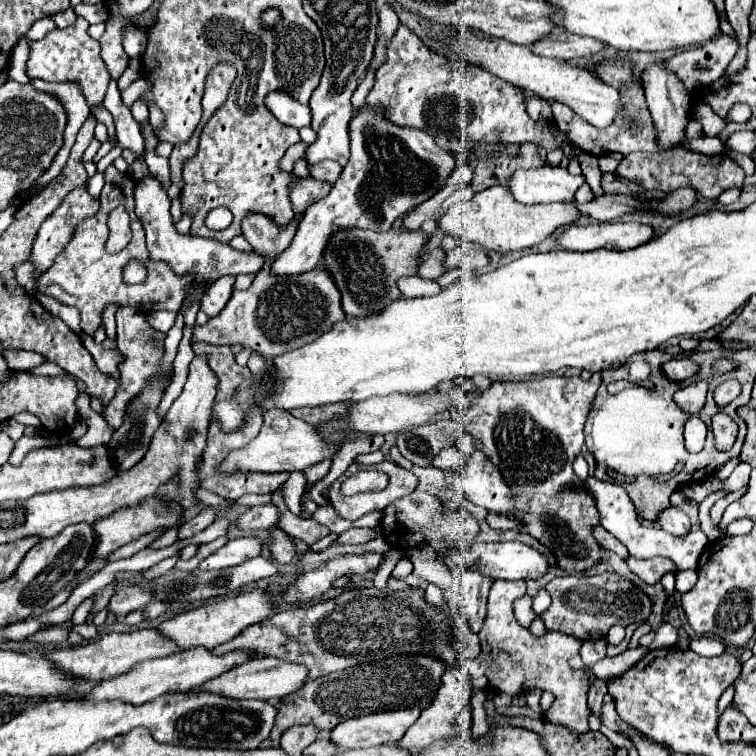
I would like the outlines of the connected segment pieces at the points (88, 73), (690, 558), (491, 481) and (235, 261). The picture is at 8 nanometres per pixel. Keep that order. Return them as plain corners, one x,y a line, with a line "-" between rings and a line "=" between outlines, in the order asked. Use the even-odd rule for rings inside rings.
78,18
74,26
64,30
52,30
42,40
30,42
30,58
26,62
26,74
30,78
44,78
50,82
58,80
76,80
84,94
88,106
102,104
108,84
111,81
108,68
100,58
100,44
88,36
88,22
=
588,476
586,482
584,482
586,490
592,494
596,506
598,506
598,512
600,512
600,524
608,530
614,538
618,538
626,548
628,552
634,556
634,558
652,558
652,556
668,556
678,570
688,570
688,568
696,568
698,566
698,560
700,560
700,554
702,550
706,548
708,544
708,538
702,530
698,532
688,532
684,538
676,538
672,534
668,534
666,530
662,528
644,528
638,520
638,514
636,514
636,506
634,502
628,498
628,492
620,486
620,484
610,484
610,482
602,482
594,476
=
475,444
471,456
464,460
462,467
454,472
460,480
466,498
472,504
484,506
486,510
494,512
512,512
512,492
504,484
500,472
488,462
488,458
481,451
480,444
=
140,180
138,182
138,186
136,186
136,216
144,224
150,258
168,262
176,274
184,274
184,272
194,274
194,284
188,288
188,292
202,286
202,282
214,282
216,278
226,276
226,274
232,274
232,276
258,274
264,268
264,264
268,262
268,256
256,254
254,250
240,252
240,250
234,250
228,244
222,244
216,240
196,238
192,234
180,234
176,230
172,214
170,214
170,198
160,188
160,184
156,180

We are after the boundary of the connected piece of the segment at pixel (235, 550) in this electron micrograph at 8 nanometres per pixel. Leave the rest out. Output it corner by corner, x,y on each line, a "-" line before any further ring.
254,534
228,540
222,548
218,548
214,554
210,554
200,562
200,570
220,570
242,564
244,560
258,556
262,548
264,548
264,540

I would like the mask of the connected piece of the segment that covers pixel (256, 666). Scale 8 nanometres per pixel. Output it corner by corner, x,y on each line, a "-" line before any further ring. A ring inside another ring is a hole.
260,658
260,660
244,662
242,666
218,676
218,678
206,682
202,688
194,688
194,690
210,690
210,692
226,694
230,698
262,698
262,700
270,700
270,698
284,698
288,694
294,694
306,682
308,682
308,668
306,666
284,662
280,658

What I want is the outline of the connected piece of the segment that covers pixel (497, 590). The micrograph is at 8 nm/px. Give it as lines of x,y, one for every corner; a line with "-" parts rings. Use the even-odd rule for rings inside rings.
496,580
492,584
488,596
488,612
484,618
484,626
478,634
482,652
474,660
472,672
472,688
480,690
496,690
508,696
516,696
526,692
530,686
556,694
554,704
548,710
548,720
552,724
568,726
576,734
588,732
588,716
590,708
586,704
588,688
596,680
590,670
574,670
568,662
574,656
580,656
582,642
576,638
568,638
560,632
550,632
542,636
534,636
528,628
520,626
512,612
512,602
526,592
526,582
508,582

